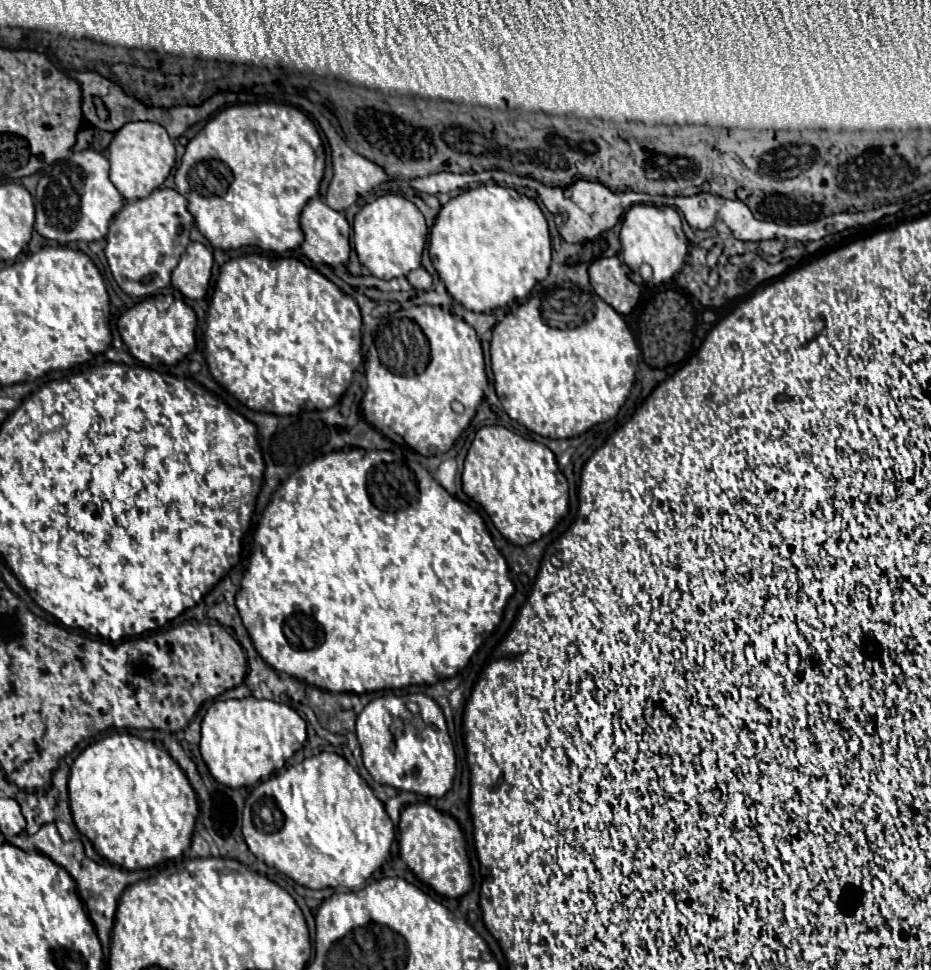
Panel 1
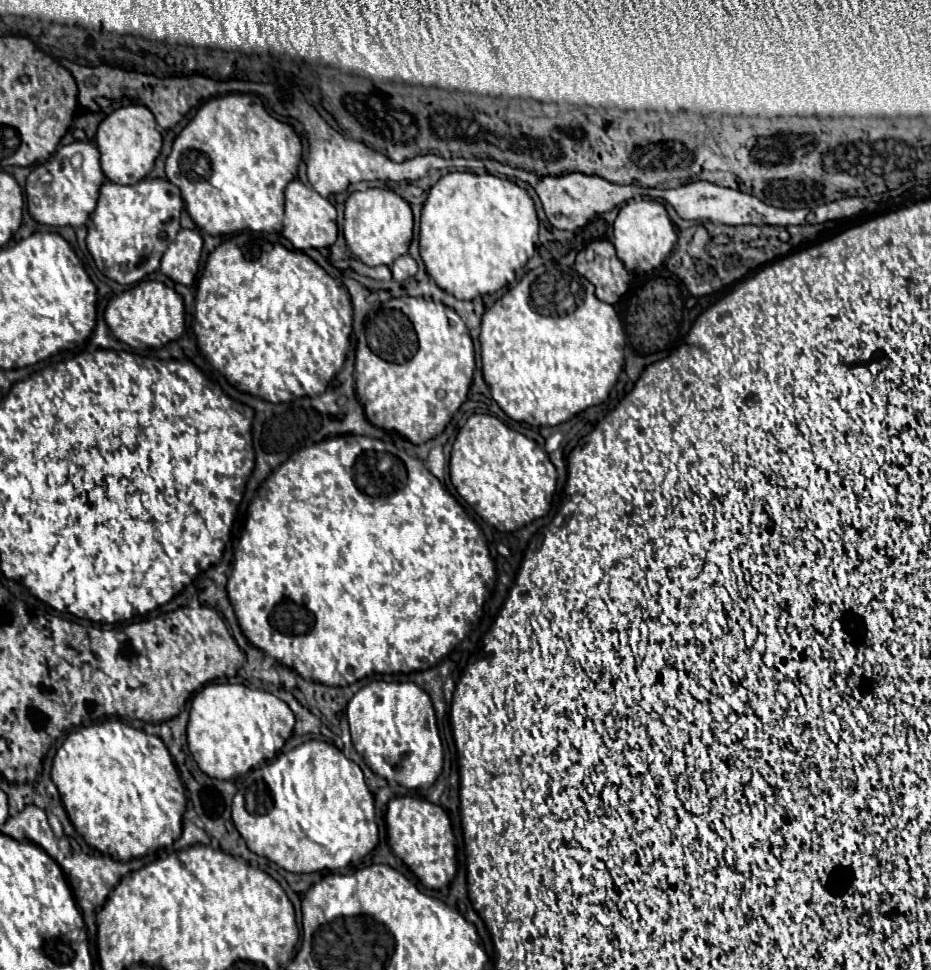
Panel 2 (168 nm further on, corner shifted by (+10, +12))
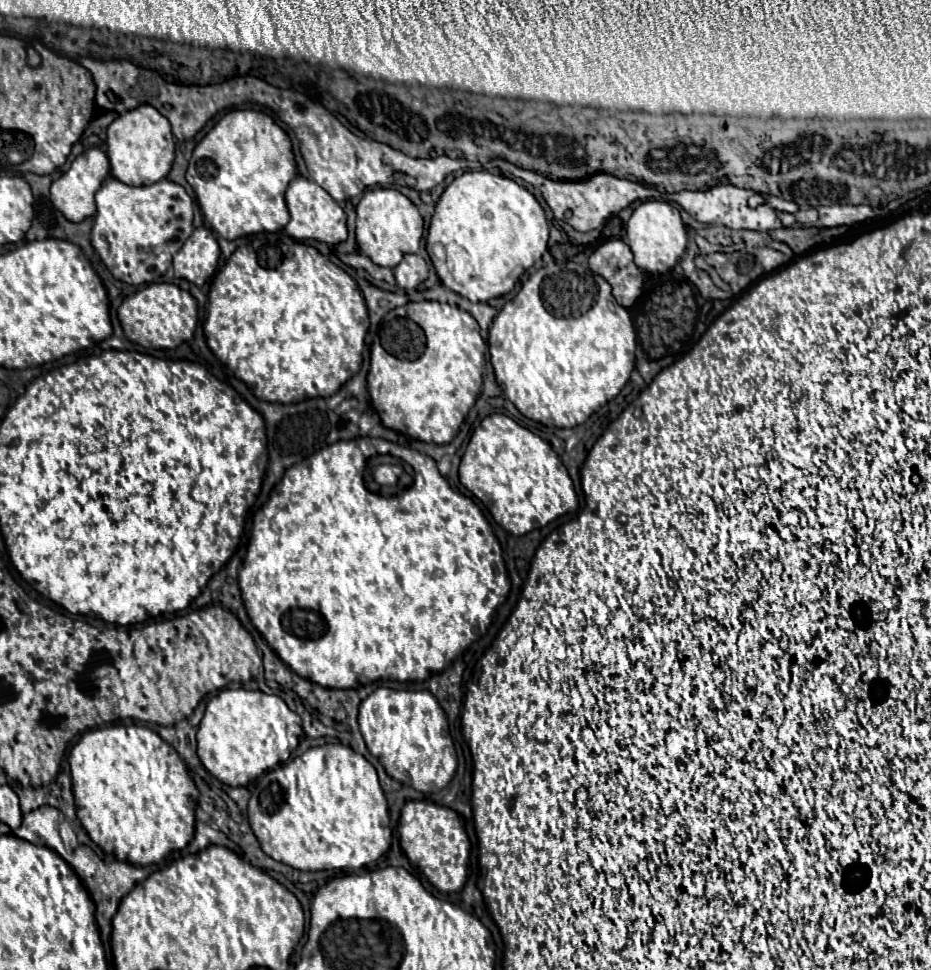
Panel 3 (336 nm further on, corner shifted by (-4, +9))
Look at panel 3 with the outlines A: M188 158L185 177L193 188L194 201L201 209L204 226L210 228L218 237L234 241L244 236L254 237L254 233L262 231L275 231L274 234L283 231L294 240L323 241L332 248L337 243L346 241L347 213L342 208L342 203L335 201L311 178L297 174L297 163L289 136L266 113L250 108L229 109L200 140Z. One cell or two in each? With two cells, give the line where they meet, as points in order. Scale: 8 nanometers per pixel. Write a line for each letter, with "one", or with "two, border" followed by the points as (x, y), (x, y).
A: two, border (297, 174), (285, 188), (284, 199), (289, 219), (282, 230)

